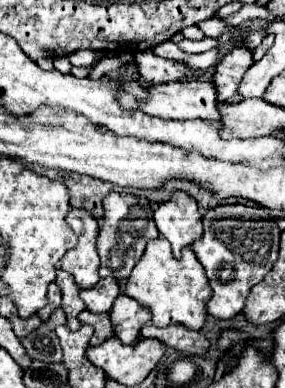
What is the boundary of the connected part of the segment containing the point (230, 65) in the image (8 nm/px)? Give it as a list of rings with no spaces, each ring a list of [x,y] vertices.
[[[236,47],[230,53],[226,53],[214,69],[212,75],[212,83],[218,91],[218,101],[224,103],[228,101],[232,95],[238,93],[238,83],[242,81],[244,73],[248,71],[248,67],[254,63],[252,59],[252,51],[244,49],[244,47]]]

